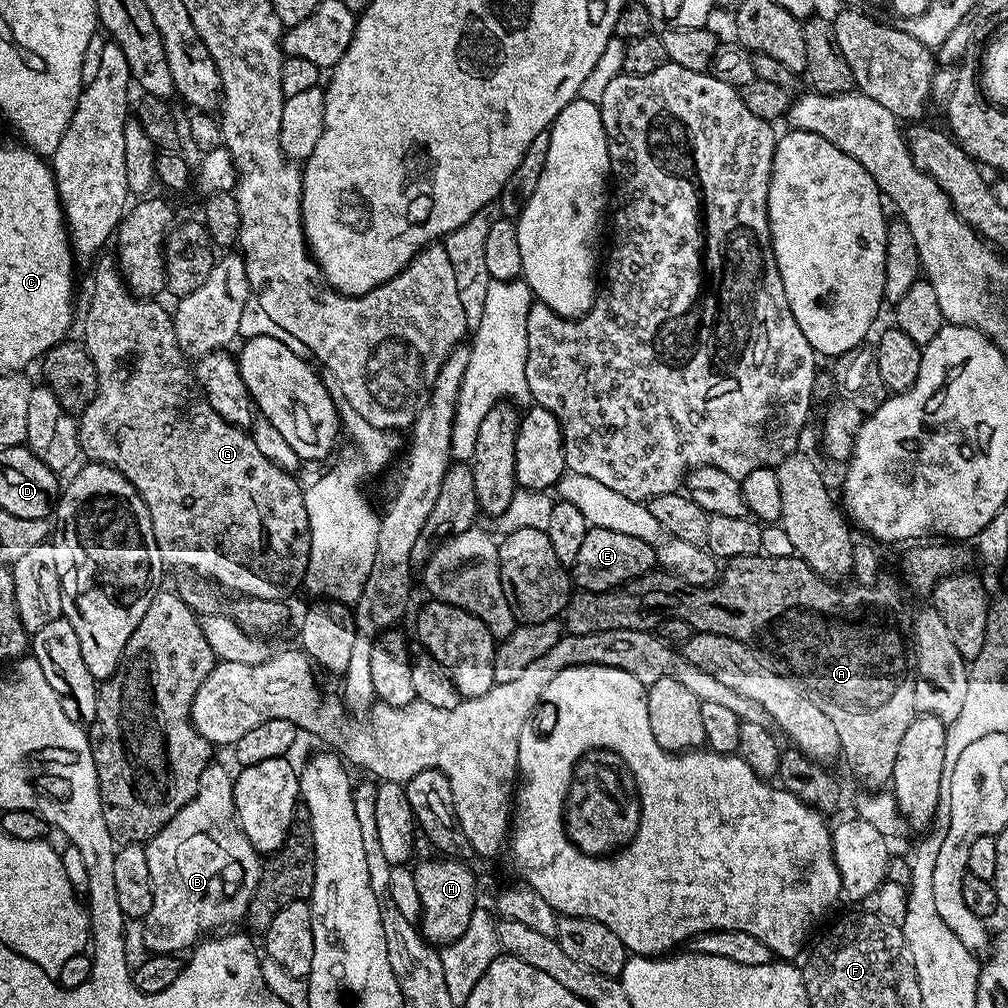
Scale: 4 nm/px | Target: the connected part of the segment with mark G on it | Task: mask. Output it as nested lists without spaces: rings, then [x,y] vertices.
[[[109,254],[109,256],[101,255],[99,259],[95,261],[96,264],[96,273],[92,276],[92,305],[88,308],[88,313],[84,316],[84,336],[82,335],[82,343],[85,348],[88,349],[90,358],[94,362],[94,370],[98,374],[98,390],[96,391],[96,397],[90,402],[90,406],[85,412],[79,413],[78,423],[80,425],[80,451],[83,455],[87,457],[89,461],[99,462],[102,464],[108,464],[111,468],[117,468],[122,475],[124,475],[128,481],[134,486],[134,490],[138,490],[138,494],[142,498],[142,502],[146,502],[146,506],[150,510],[150,522],[154,526],[154,538],[158,542],[158,550],[160,551],[160,556],[165,562],[169,565],[172,564],[181,564],[184,567],[184,570],[187,570],[189,573],[205,576],[207,580],[213,580],[216,584],[222,585],[224,589],[233,593],[239,594],[241,596],[253,596],[254,598],[270,598],[271,600],[284,600],[288,598],[288,595],[297,587],[298,589],[304,583],[304,575],[308,573],[308,559],[310,558],[310,522],[306,518],[306,502],[304,501],[304,488],[302,484],[299,484],[297,477],[293,473],[287,472],[284,469],[280,469],[270,462],[269,458],[266,458],[265,455],[258,450],[252,441],[251,435],[245,429],[235,428],[232,424],[227,424],[225,420],[213,408],[209,406],[204,397],[204,393],[200,391],[199,387],[194,383],[193,373],[190,371],[189,365],[188,368],[184,363],[186,363],[186,357],[183,352],[181,352],[180,347],[176,342],[176,335],[172,329],[172,316],[170,315],[169,309],[168,312],[160,304],[152,304],[156,302],[149,302],[144,298],[137,298],[130,291],[127,284],[124,282],[124,275],[120,273],[118,267],[118,260],[115,255]]]

